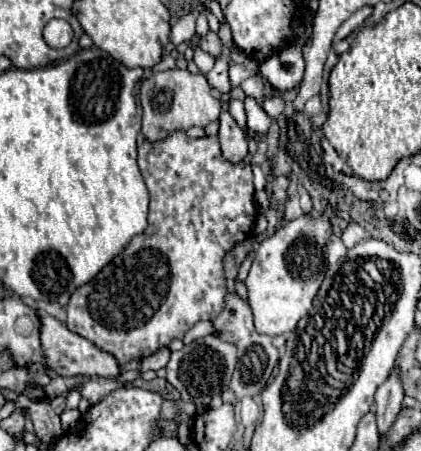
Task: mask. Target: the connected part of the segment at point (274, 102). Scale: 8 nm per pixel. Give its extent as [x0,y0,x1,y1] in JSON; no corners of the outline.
[263,97,285,119]

